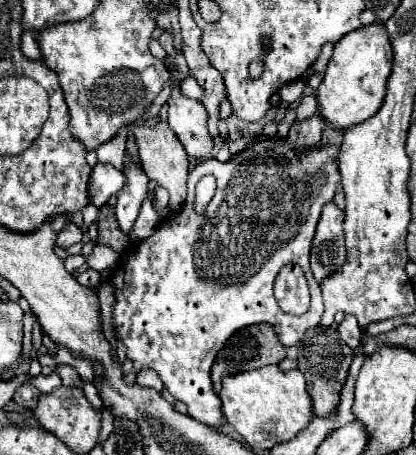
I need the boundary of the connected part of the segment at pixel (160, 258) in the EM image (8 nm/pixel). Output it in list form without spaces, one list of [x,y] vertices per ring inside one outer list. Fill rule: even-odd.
[[[256,137],[254,145],[234,155],[228,163],[208,159],[196,165],[188,175],[188,197],[182,209],[170,213],[160,223],[162,227],[158,227],[148,239],[132,243],[128,247],[128,253],[120,257],[120,261],[108,277],[108,283],[114,289],[114,335],[118,341],[124,343],[126,359],[132,361],[134,371],[140,373],[142,369],[154,369],[168,393],[176,401],[186,403],[190,417],[218,429],[222,423],[222,411],[220,397],[212,389],[210,367],[218,351],[224,347],[226,339],[230,339],[238,331],[238,327],[246,327],[252,323],[270,323],[278,333],[278,341],[284,347],[292,347],[304,337],[304,333],[310,327],[316,327],[320,323],[324,311],[322,289],[312,277],[308,255],[320,219],[320,211],[324,203],[334,199],[338,183],[340,173],[336,145],[294,153],[290,145],[286,145],[286,139]],[[206,173],[212,173],[216,177],[218,187],[216,195],[208,205],[206,215],[200,217],[194,213],[194,189],[200,177],[204,177]],[[288,261],[304,265],[304,273],[312,295],[308,315],[288,315],[278,307],[274,299],[274,279],[280,271],[280,265]]]

